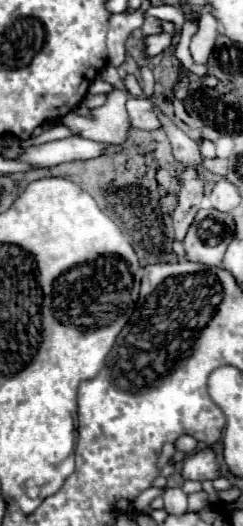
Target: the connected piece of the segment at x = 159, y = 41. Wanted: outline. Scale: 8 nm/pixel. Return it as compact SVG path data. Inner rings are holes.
M160 20L160 28L162 28L160 34L150 34L144 38L144 56L146 58L160 56L166 48L172 46L172 38L176 34L174 24L168 20Z

